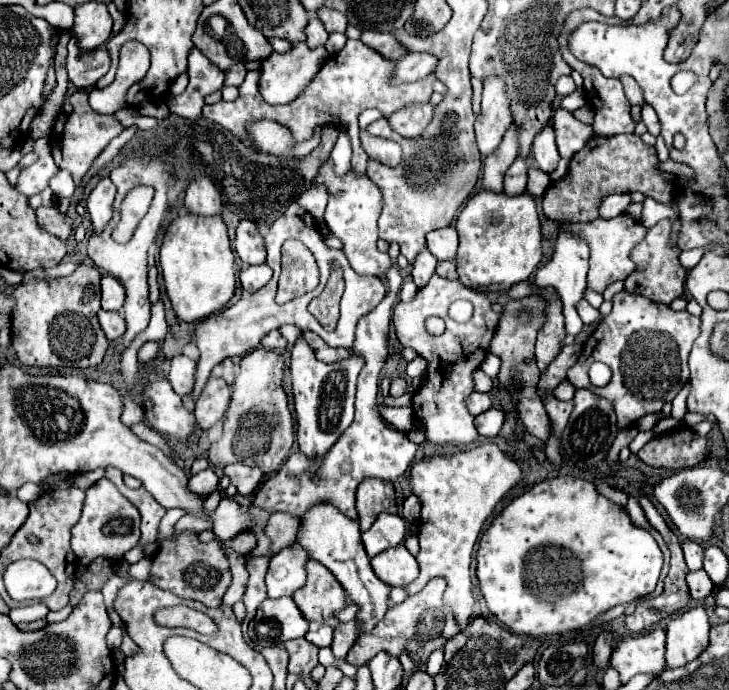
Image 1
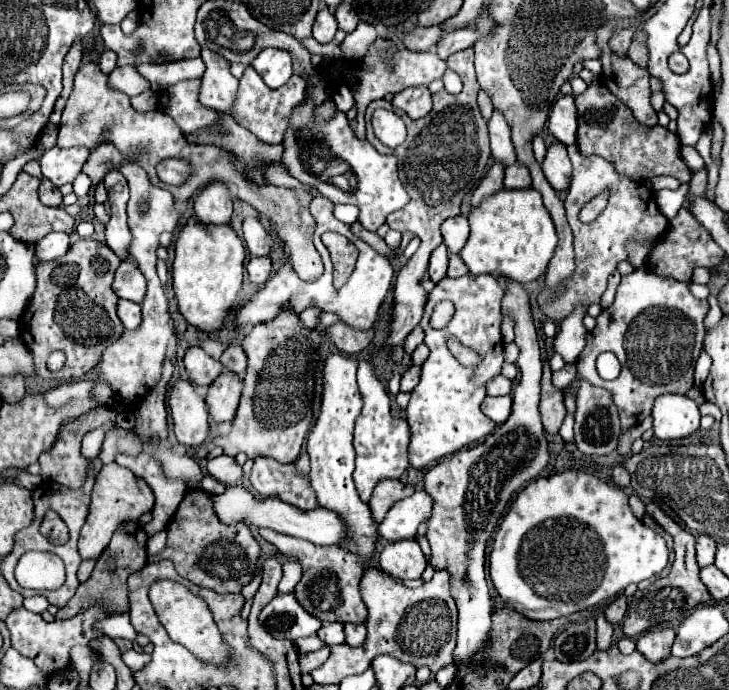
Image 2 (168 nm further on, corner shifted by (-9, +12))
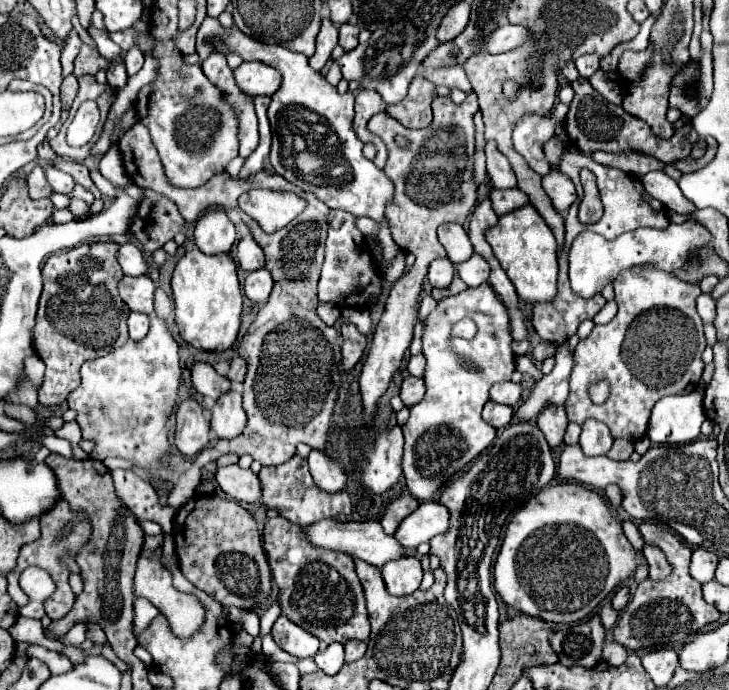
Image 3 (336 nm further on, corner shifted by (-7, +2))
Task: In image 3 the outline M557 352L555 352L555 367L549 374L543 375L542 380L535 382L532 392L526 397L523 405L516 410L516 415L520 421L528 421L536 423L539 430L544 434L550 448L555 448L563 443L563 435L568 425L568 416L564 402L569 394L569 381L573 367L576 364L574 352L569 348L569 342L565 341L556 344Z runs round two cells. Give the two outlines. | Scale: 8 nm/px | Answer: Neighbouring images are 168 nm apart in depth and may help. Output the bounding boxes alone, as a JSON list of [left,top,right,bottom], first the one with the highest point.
[[516,342,576,422],[533,405,568,449]]

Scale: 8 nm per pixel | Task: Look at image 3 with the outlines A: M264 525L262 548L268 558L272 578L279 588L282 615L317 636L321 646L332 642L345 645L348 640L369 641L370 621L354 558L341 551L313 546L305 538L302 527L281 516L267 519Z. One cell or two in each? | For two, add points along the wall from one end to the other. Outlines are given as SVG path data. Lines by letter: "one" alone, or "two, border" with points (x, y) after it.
A: one

